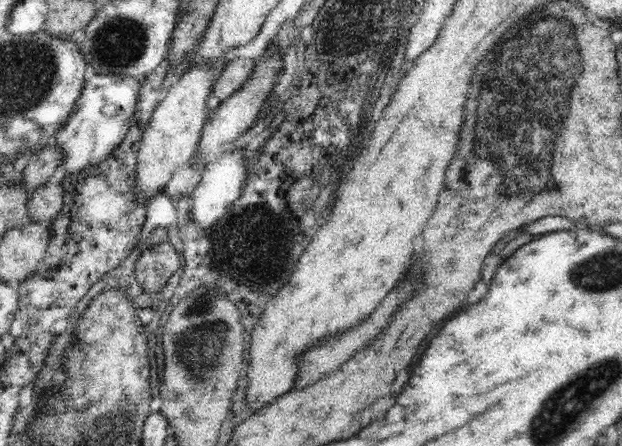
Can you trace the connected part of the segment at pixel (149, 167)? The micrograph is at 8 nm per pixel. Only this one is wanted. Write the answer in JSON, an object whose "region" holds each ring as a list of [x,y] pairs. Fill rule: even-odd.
{"region":[[[193,65],[168,88],[165,98],[155,107],[137,152],[137,188],[141,200],[157,196],[181,166],[192,162],[201,138],[207,112],[207,96],[211,92],[224,65],[213,69],[211,65]]]}

